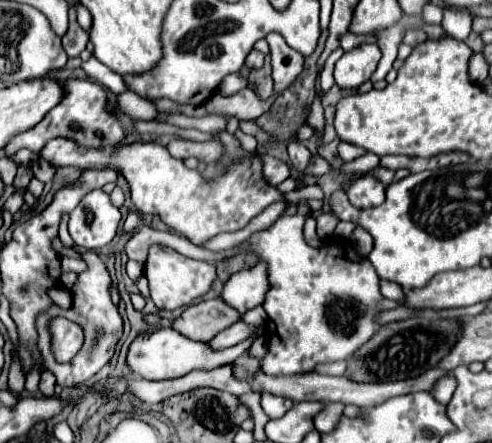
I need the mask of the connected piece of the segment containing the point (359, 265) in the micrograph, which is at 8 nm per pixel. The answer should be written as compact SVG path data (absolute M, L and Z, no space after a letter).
M281 215L269 229L251 235L251 239L239 247L221 253L211 253L169 231L141 227L127 241L125 253L129 259L145 261L147 249L153 243L163 243L201 261L219 261L237 251L257 253L259 259L269 265L271 289L263 305L267 311L267 329L275 329L275 377L299 375L315 371L321 363L347 361L365 345L379 329L377 317L381 311L377 305L383 299L373 265L369 265L369 259L363 257L349 239L333 237L323 247L311 247L305 241L303 225L303 215Z

